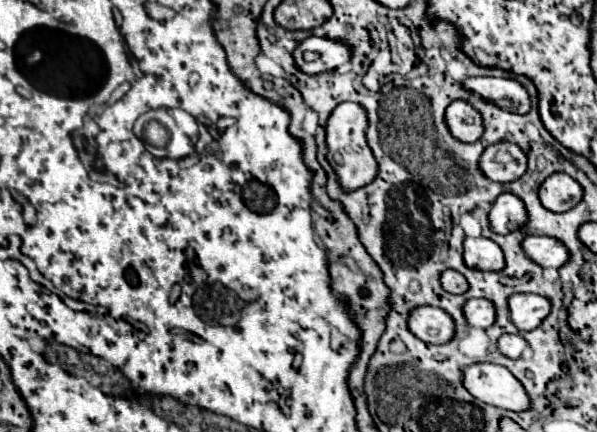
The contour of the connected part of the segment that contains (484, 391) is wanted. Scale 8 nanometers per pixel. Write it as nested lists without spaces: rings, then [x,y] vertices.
[[[474,364],[466,368],[464,386],[474,398],[512,412],[530,410],[532,400],[514,374],[498,364]]]

